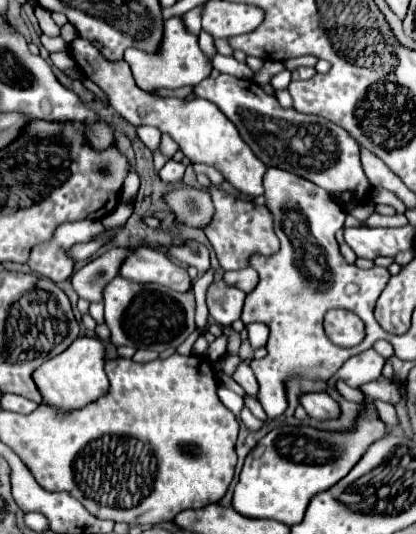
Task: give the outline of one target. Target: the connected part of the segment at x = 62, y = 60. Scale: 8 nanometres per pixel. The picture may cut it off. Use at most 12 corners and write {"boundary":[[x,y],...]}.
{"boundary":[[69,51],[50,54],[51,62],[61,71],[76,69]]}

